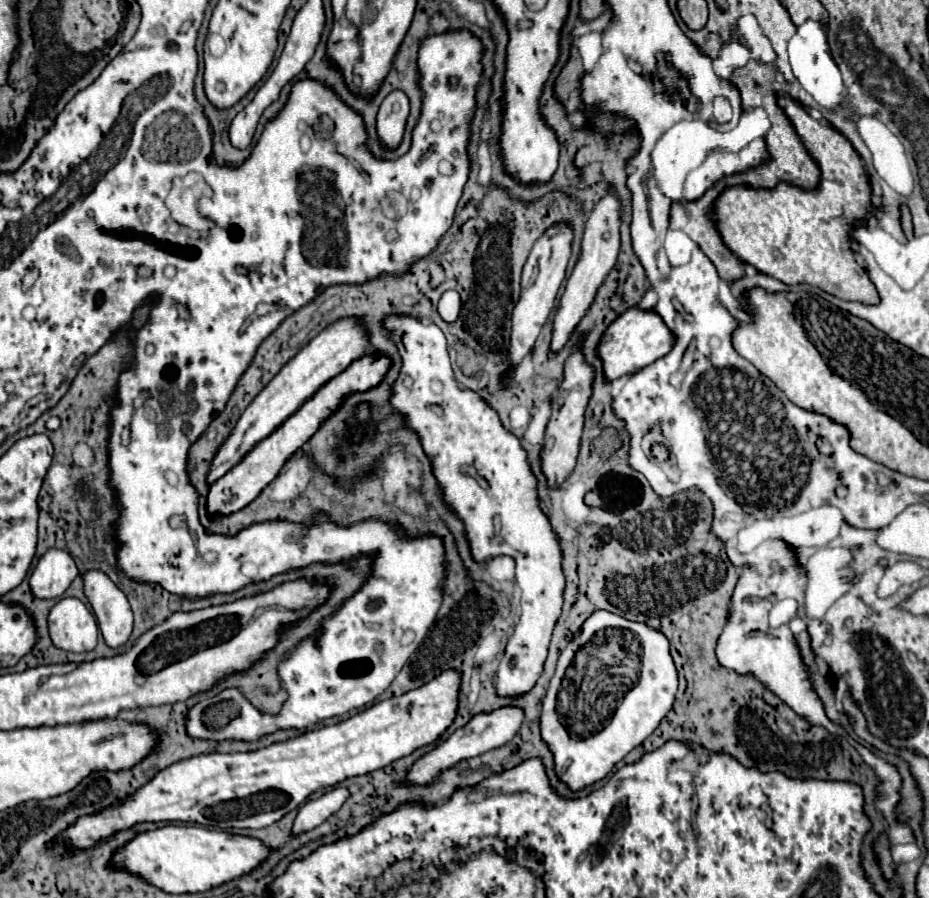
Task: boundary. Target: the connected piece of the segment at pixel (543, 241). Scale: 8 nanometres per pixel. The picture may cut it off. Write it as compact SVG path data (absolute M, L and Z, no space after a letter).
M554 225L546 229L546 233L534 243L530 257L522 271L522 289L520 299L512 311L512 333L510 333L510 345L508 345L508 367L500 375L500 387L506 389L510 385L510 375L514 369L522 363L522 359L528 355L532 345L536 343L552 307L556 301L556 293L560 289L560 283L564 281L566 265L570 259L570 243L572 243L572 229L566 225Z

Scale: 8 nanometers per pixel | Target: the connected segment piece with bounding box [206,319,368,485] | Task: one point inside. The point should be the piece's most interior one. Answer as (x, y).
(327, 355)

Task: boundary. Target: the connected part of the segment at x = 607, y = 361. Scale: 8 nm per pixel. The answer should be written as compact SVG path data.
M632 307L626 313L622 313L604 331L598 343L598 357L602 361L604 379L614 381L622 375L636 373L646 365L650 365L652 361L664 357L670 349L672 349L672 333L668 333L668 327L664 325L664 321L660 321L660 317L656 317L656 313L652 311L642 311L638 307Z

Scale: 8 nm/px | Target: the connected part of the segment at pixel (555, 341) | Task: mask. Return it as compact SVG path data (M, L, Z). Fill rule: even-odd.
M606 195L594 205L594 209L592 209L592 213L586 221L584 239L582 239L582 253L578 257L578 263L576 263L572 275L566 281L566 289L564 289L564 295L560 299L560 307L558 307L556 317L554 317L552 343L550 343L552 353L558 353L568 343L570 335L574 333L578 323L584 319L590 305L594 303L596 291L604 283L606 275L612 271L612 267L616 263L616 257L618 257L618 249L620 249L618 229L620 229L620 203L614 195Z

